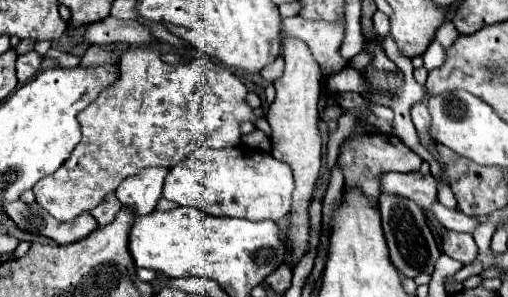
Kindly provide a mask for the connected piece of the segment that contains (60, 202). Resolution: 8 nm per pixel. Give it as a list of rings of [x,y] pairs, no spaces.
[[[154,42],[154,46],[144,44],[144,46],[136,46],[136,48],[126,50],[126,52],[122,54],[122,58],[120,58],[120,80],[116,82],[116,86],[112,86],[110,90],[104,90],[90,106],[86,106],[86,108],[78,114],[78,122],[80,122],[80,126],[82,126],[82,140],[78,142],[78,146],[74,148],[74,152],[70,154],[70,158],[68,158],[54,174],[42,178],[42,182],[36,182],[36,186],[32,188],[32,192],[34,192],[34,196],[36,196],[36,204],[42,206],[48,214],[52,214],[56,220],[60,220],[60,222],[70,222],[70,220],[74,220],[78,214],[90,212],[94,206],[98,206],[98,204],[102,202],[102,198],[104,198],[106,194],[114,192],[114,190],[118,188],[118,184],[120,184],[124,178],[134,176],[134,174],[136,174],[138,170],[142,170],[142,168],[148,168],[148,166],[166,166],[166,168],[172,168],[172,166],[176,166],[178,162],[182,162],[186,156],[190,156],[194,150],[198,150],[198,148],[202,148],[202,146],[208,146],[208,148],[236,146],[238,140],[240,140],[240,130],[238,130],[238,126],[240,126],[240,122],[244,122],[244,120],[252,120],[262,132],[266,132],[270,137],[270,124],[266,122],[266,118],[260,118],[260,120],[254,118],[252,108],[250,108],[250,106],[246,104],[246,100],[244,100],[246,92],[248,92],[246,86],[244,86],[228,68],[224,68],[224,66],[212,62],[212,60],[206,58],[206,56],[200,56],[198,59],[194,58],[185,64],[170,65],[167,63],[164,64],[164,62],[160,60],[158,42]]]

